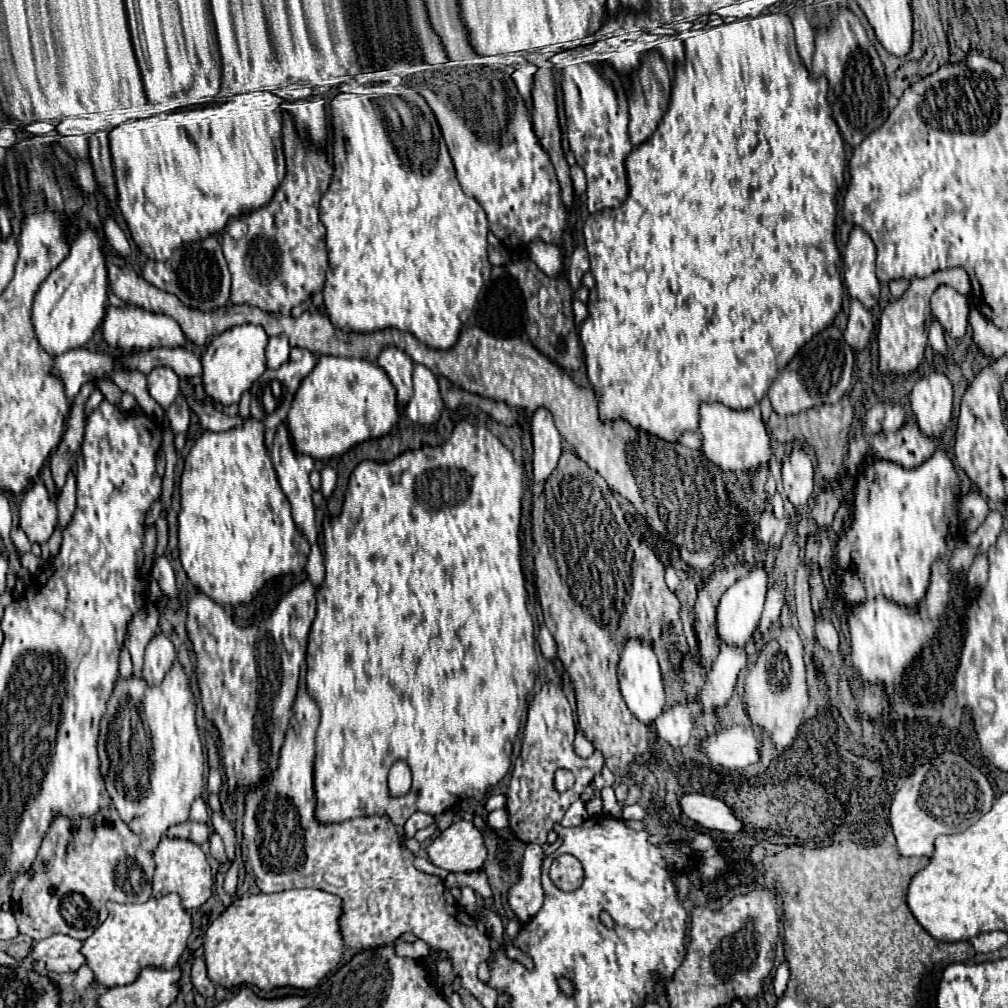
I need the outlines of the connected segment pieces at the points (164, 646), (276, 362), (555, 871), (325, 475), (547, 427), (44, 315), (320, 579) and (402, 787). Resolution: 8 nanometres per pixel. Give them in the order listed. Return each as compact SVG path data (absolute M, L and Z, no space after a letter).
M158 633L152 637L152 641L146 647L142 677L150 685L160 683L166 677L166 673L170 671L174 661L176 661L176 649L174 649L170 637L164 633Z
M276 335L270 337L270 343L266 347L266 367L268 369L278 369L286 359L290 357L290 343L286 335Z
M570 854L561 855L561 860L557 861L557 867L550 868L549 876L552 883L566 891L566 889L574 889L574 885L582 885L582 865L576 857Z
M324 467L322 471L322 495L328 499L336 487L336 471L332 467Z
M540 407L532 417L534 481L546 481L562 455L562 435L548 409Z
M86 227L70 247L70 255L48 275L38 289L32 307L34 331L38 341L52 355L86 345L106 315L108 303L108 269L106 253L110 243L102 227Z
M314 543L310 555L308 555L308 563L306 563L306 573L308 573L308 579L320 589L322 583L324 583L324 557L322 557L322 551L320 551L320 545Z
M396 761L388 775L388 789L393 796L402 796L410 791L412 771L406 761Z

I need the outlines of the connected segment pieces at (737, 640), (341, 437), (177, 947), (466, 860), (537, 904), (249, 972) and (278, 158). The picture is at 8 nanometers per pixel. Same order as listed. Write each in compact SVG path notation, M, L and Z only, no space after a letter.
M754 569L750 575L738 579L732 587L726 589L726 593L720 597L718 605L718 637L728 643L728 645L744 645L752 631L758 625L762 607L764 607L764 597L768 589L768 571L766 569Z
M322 355L318 359L318 367L302 381L302 387L298 389L298 395L292 401L292 409L288 413L286 425L290 427L290 437L296 447L296 451L310 455L312 459L332 459L342 453L346 453L350 447L388 435L400 421L398 411L398 397L394 391L394 385L390 383L386 371L378 367L372 361L366 359L352 359L352 357L326 357Z
M168 893L160 899L150 897L146 903L108 903L108 911L108 919L82 945L82 955L98 983L106 987L130 985L144 967L170 969L178 963L192 933L192 917L182 907L178 893Z
M470 821L452 823L428 847L430 861L450 873L480 871L486 859L482 833Z
M526 845L520 879L508 891L508 905L520 919L520 923L528 923L540 909L544 901L544 893L540 887L540 865L544 851L540 845Z
M290 889L280 893L258 893L250 897L240 897L208 927L204 935L204 959L208 967L210 981L222 987L256 985L262 991L294 987L294 989L314 989L326 975L340 967L344 955L344 939L340 931L342 899L338 895L320 889Z
M256 91L256 93L242 93L236 95L234 101L222 103L222 105L208 105L208 107L196 107L196 109L182 109L182 111L172 111L172 113L160 113L148 119L138 119L138 121L128 121L122 123L118 127L114 127L110 131L110 153L112 153L112 165L114 165L114 175L116 175L116 189L118 189L118 205L120 211L128 223L130 235L136 241L136 245L152 259L158 261L166 261L174 247L180 247L180 243L186 241L198 241L198 239L206 239L206 235L216 235L220 233L226 223L232 217L240 217L246 215L266 203L270 203L270 199L274 197L276 189L280 187L284 175L286 175L286 161L284 161L284 147L282 147L282 113L280 113L280 103L284 99L280 99L274 93L268 91Z

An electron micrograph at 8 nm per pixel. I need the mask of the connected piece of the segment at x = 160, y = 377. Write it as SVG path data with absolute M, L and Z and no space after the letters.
M156 367L148 375L148 393L162 409L168 409L180 393L180 377L168 367Z

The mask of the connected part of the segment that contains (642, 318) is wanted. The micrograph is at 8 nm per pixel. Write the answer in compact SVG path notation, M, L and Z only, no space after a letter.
M768 13L768 15L758 15L758 17L746 17L746 19L736 19L734 23L722 23L718 27L710 27L710 29L700 29L700 31L682 31L678 33L678 37L684 41L686 47L686 69L682 75L678 75L672 83L672 99L670 99L670 107L666 111L666 115L662 117L662 123L658 127L658 131L642 145L638 145L626 159L626 173L628 173L628 185L630 185L630 193L624 205L620 205L618 209L604 209L598 211L594 215L590 215L584 223L584 237L586 237L586 249L590 255L590 271L596 279L596 287L590 291L590 301L588 301L588 311L590 317L582 323L580 327L580 339L582 339L582 347L584 347L584 357L586 357L586 369L588 369L588 379L592 379L592 387L594 391L598 391L600 397L600 411L602 411L602 419L614 419L614 417L624 417L632 427L640 427L646 433L658 435L664 441L678 441L682 431L696 431L698 427L698 407L702 401L706 403L722 403L730 409L750 409L750 405L754 407L770 389L772 381L776 379L776 375L788 365L788 361L796 355L796 351L818 331L826 329L828 325L832 325L836 313L842 307L842 279L840 279L840 253L836 247L836 213L838 213L838 205L836 205L836 193L840 191L844 185L844 169L846 169L846 157L844 157L844 139L840 135L840 129L832 117L832 109L828 103L828 79L820 77L814 79L808 69L804 67L796 43L794 43L794 27L792 21L786 13Z

